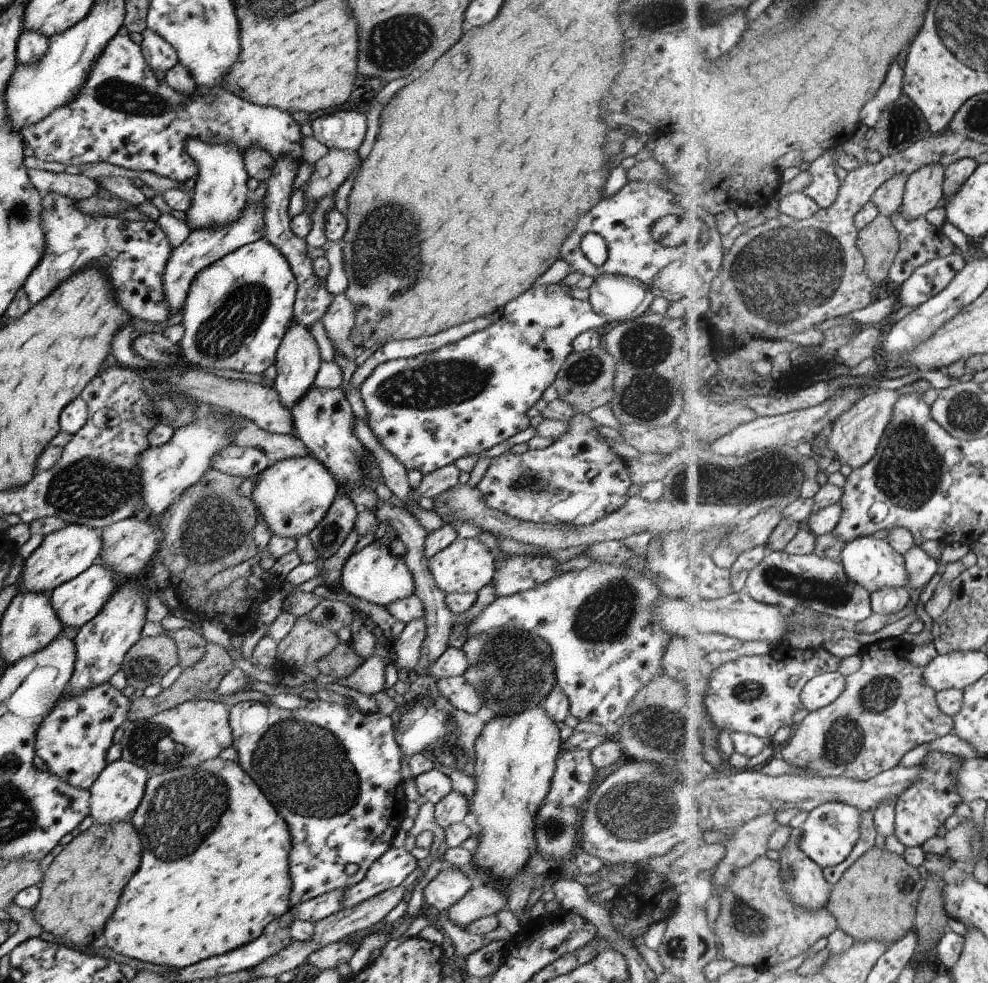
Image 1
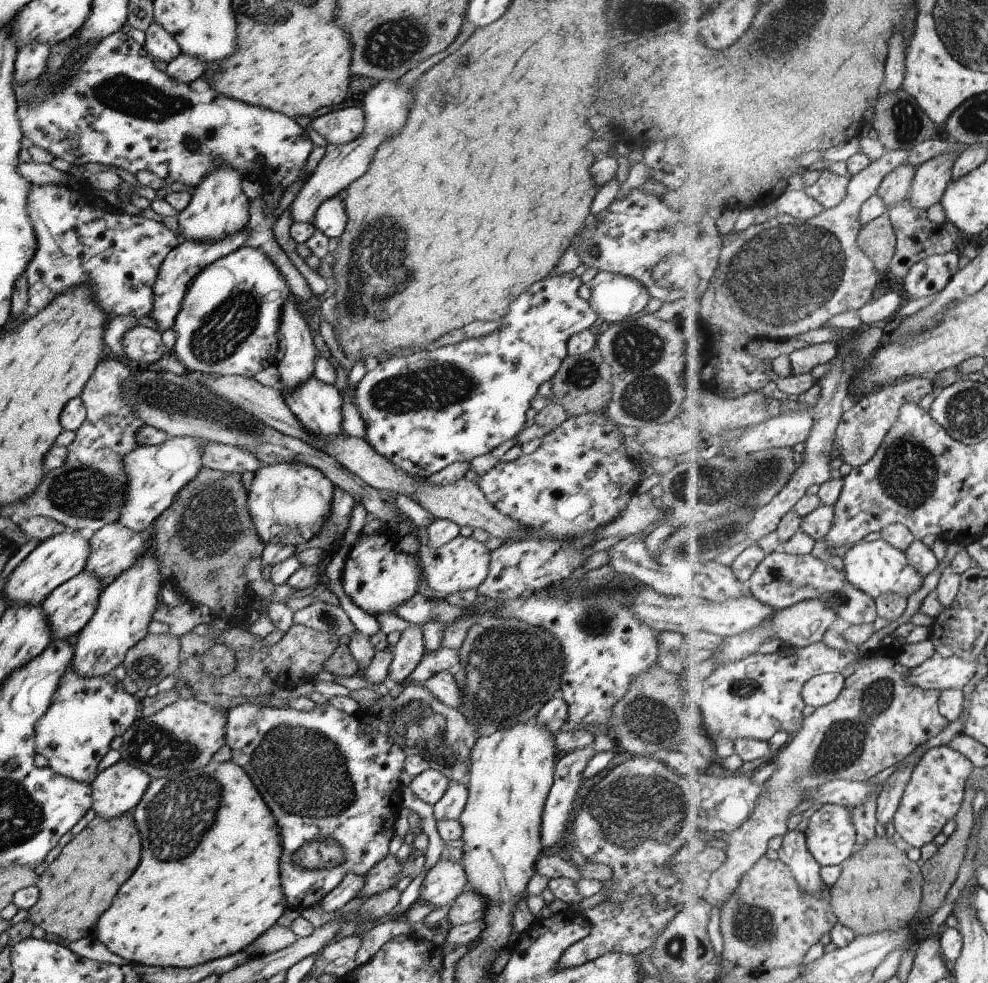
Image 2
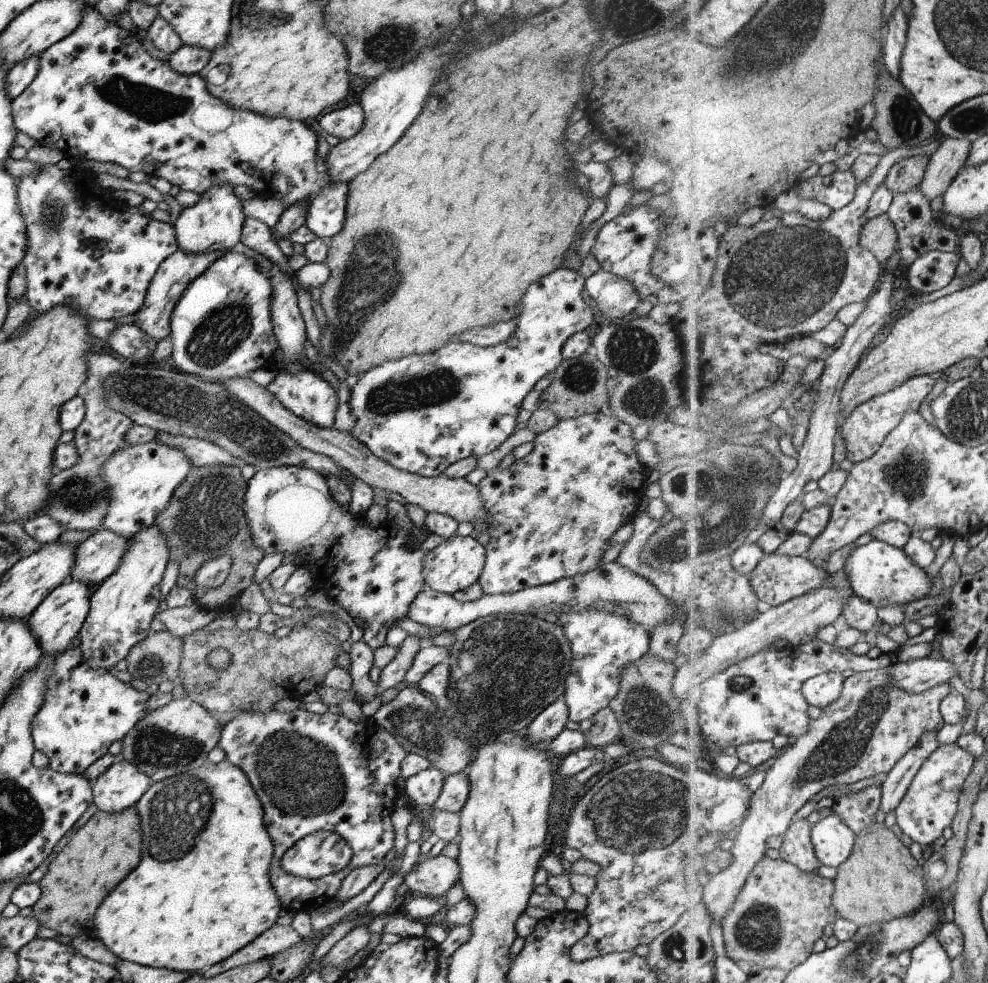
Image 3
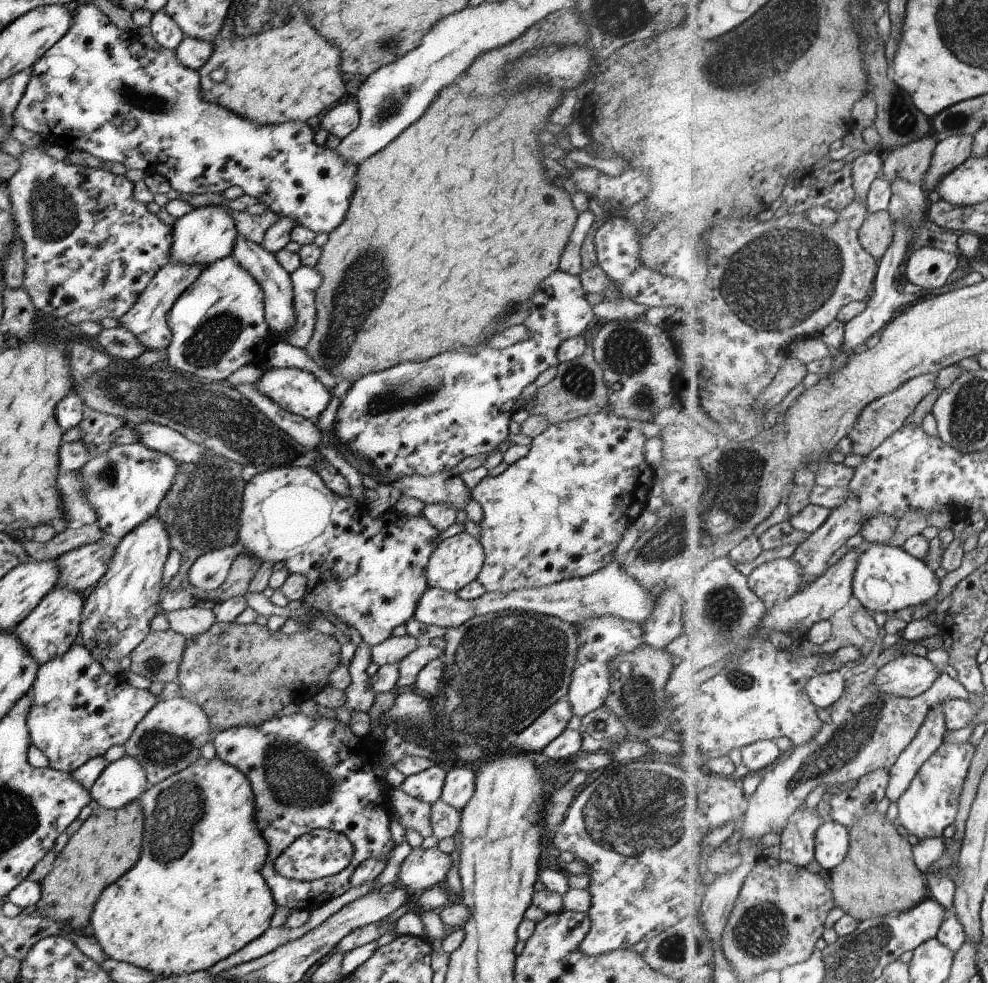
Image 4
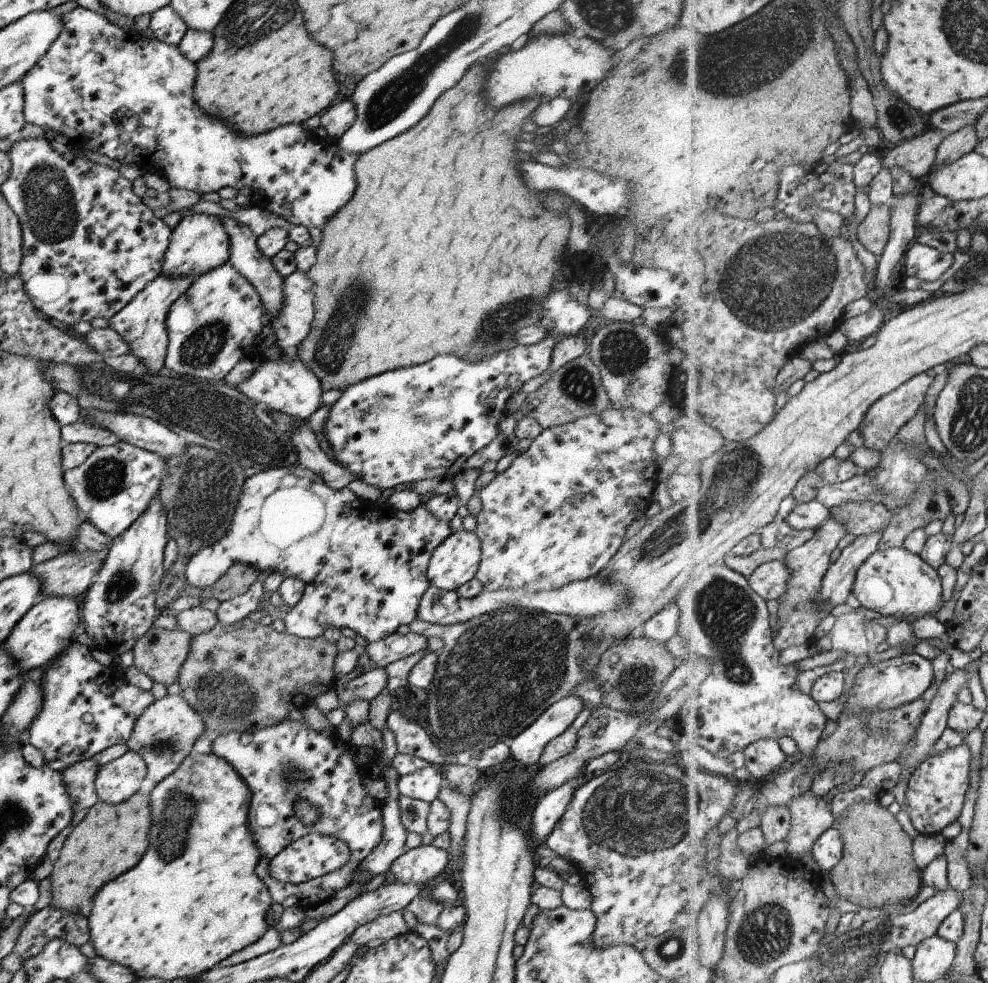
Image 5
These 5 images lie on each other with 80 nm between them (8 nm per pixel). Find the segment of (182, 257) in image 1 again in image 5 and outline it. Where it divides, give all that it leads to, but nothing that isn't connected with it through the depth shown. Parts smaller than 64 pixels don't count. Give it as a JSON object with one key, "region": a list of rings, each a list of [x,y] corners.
{"region":[[[160,274],[150,283],[147,283],[120,311],[106,319],[107,326],[115,331],[130,348],[129,353],[136,357],[147,370],[151,370],[153,374],[164,366],[168,341],[164,320],[168,308],[187,290],[191,280],[193,279],[172,279]]]}

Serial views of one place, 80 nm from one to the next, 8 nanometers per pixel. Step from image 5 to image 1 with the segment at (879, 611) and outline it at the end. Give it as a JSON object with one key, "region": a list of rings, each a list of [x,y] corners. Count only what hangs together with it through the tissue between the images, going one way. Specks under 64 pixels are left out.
{"region":[[[871,535],[847,543],[842,552],[842,563],[847,576],[871,594],[886,588],[909,588],[910,572],[907,570],[906,557],[886,539],[872,538]]]}

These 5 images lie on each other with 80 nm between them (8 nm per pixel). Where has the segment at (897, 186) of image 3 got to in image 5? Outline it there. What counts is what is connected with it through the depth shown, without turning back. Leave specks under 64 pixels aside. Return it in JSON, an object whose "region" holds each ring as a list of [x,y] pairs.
{"region":[[[927,129],[914,139],[909,139],[889,151],[884,158],[885,167],[903,167],[920,182],[925,181],[935,168],[938,148],[945,139],[937,129]]]}

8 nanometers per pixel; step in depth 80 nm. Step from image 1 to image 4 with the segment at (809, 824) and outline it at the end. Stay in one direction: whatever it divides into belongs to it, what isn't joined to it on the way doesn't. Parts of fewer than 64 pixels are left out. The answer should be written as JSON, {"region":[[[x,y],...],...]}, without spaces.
{"region":[[[831,817],[819,827],[816,834],[816,867],[831,872],[837,868],[850,850],[850,832],[844,824],[836,823]]]}

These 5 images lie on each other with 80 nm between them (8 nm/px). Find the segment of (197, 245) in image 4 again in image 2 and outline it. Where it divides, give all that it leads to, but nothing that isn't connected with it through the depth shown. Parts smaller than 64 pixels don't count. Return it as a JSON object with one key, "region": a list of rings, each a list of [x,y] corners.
{"region":[[[220,163],[193,188],[190,201],[177,215],[177,228],[185,241],[222,241],[246,226],[249,216],[249,200],[241,191],[241,181],[236,170]]]}

